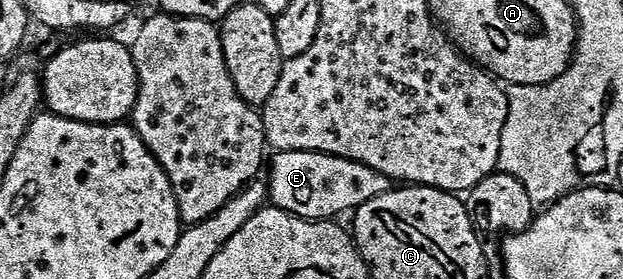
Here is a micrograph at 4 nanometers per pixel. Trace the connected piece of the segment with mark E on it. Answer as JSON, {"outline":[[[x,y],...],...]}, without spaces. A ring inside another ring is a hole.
{"outline":[[[284,150],[275,153],[273,158],[268,166],[273,209],[306,218],[309,222],[341,219],[341,214],[349,215],[384,192],[382,175],[356,160],[307,150]]]}

